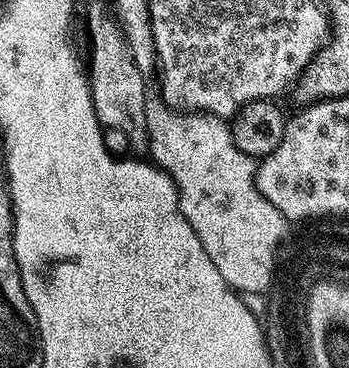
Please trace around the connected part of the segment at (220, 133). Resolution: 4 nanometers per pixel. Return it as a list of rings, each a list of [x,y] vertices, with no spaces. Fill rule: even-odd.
[[[151,105],[147,109],[148,151],[150,150],[149,157],[154,165],[160,167],[178,189],[184,220],[192,224],[192,232],[200,236],[200,244],[204,244],[204,252],[208,252],[208,260],[216,264],[220,276],[224,276],[224,280],[233,290],[242,294],[269,291],[276,273],[274,257],[277,256],[278,245],[286,234],[288,220],[280,211],[272,208],[272,204],[268,204],[264,196],[260,196],[260,188],[256,188],[254,179],[255,159],[240,152],[240,148],[236,148],[230,126],[223,119],[211,114],[183,112],[169,105],[166,106]]]

